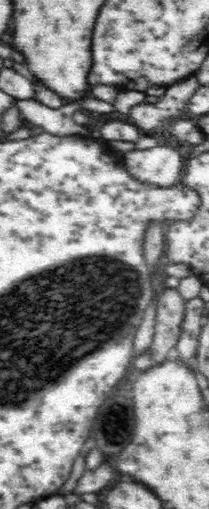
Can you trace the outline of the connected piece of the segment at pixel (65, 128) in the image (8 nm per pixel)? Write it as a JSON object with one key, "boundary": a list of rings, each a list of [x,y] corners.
{"boundary":[[[32,98],[16,101],[16,106],[20,111],[21,119],[28,126],[37,125],[47,133],[55,133],[55,135],[87,135],[87,131],[71,119],[75,111],[81,111],[85,107],[83,101],[87,99],[59,108],[51,108]]]}

